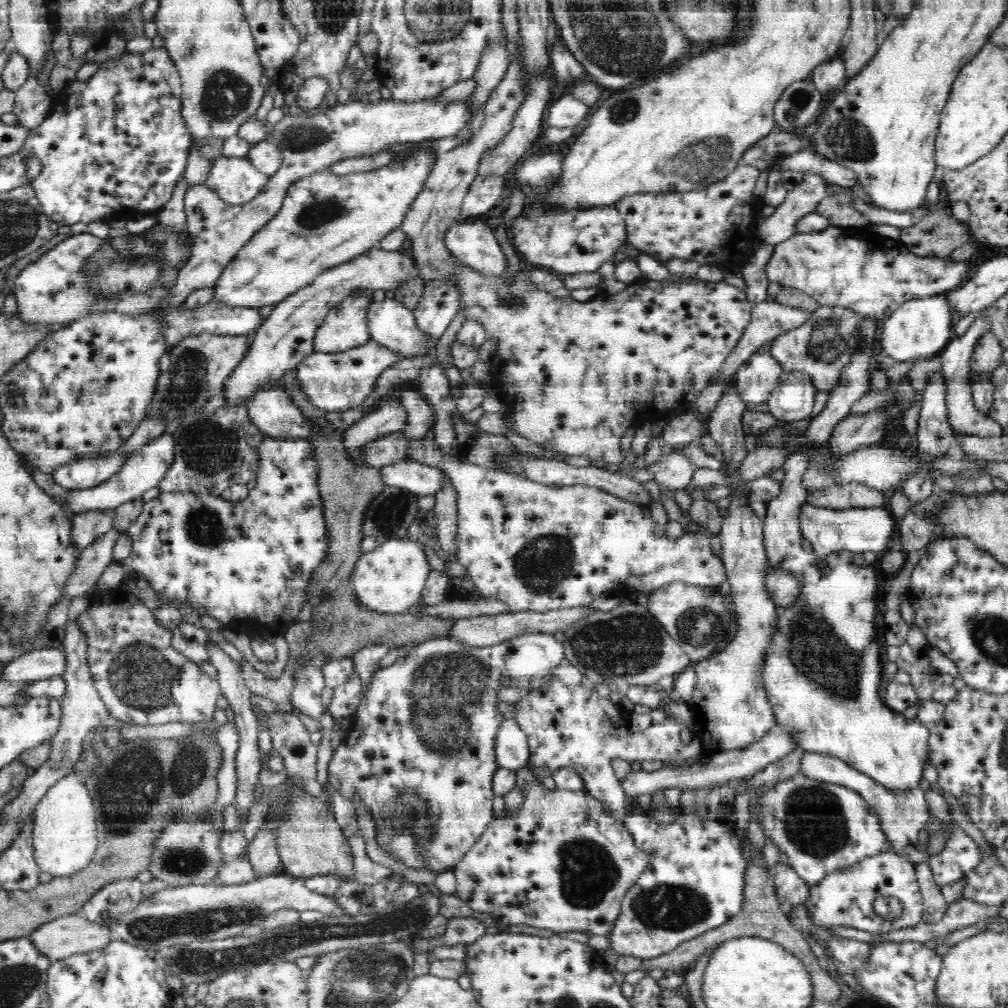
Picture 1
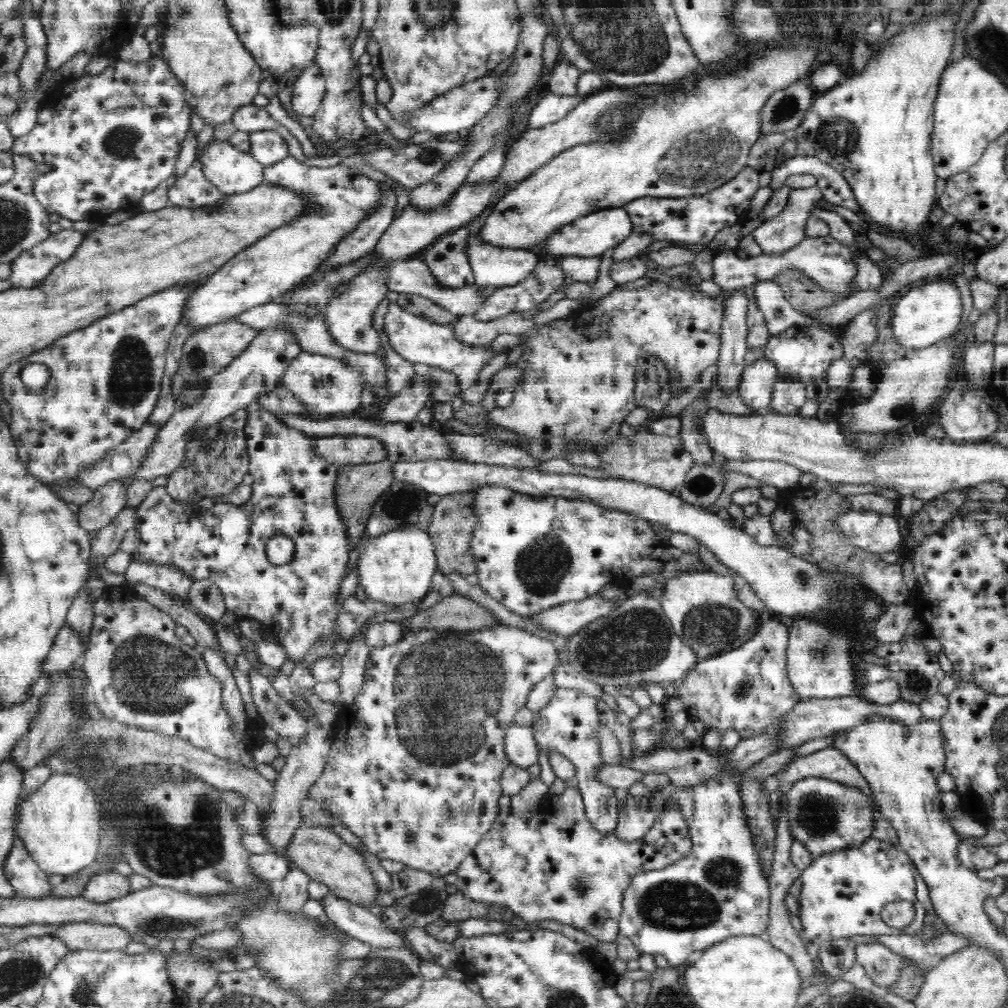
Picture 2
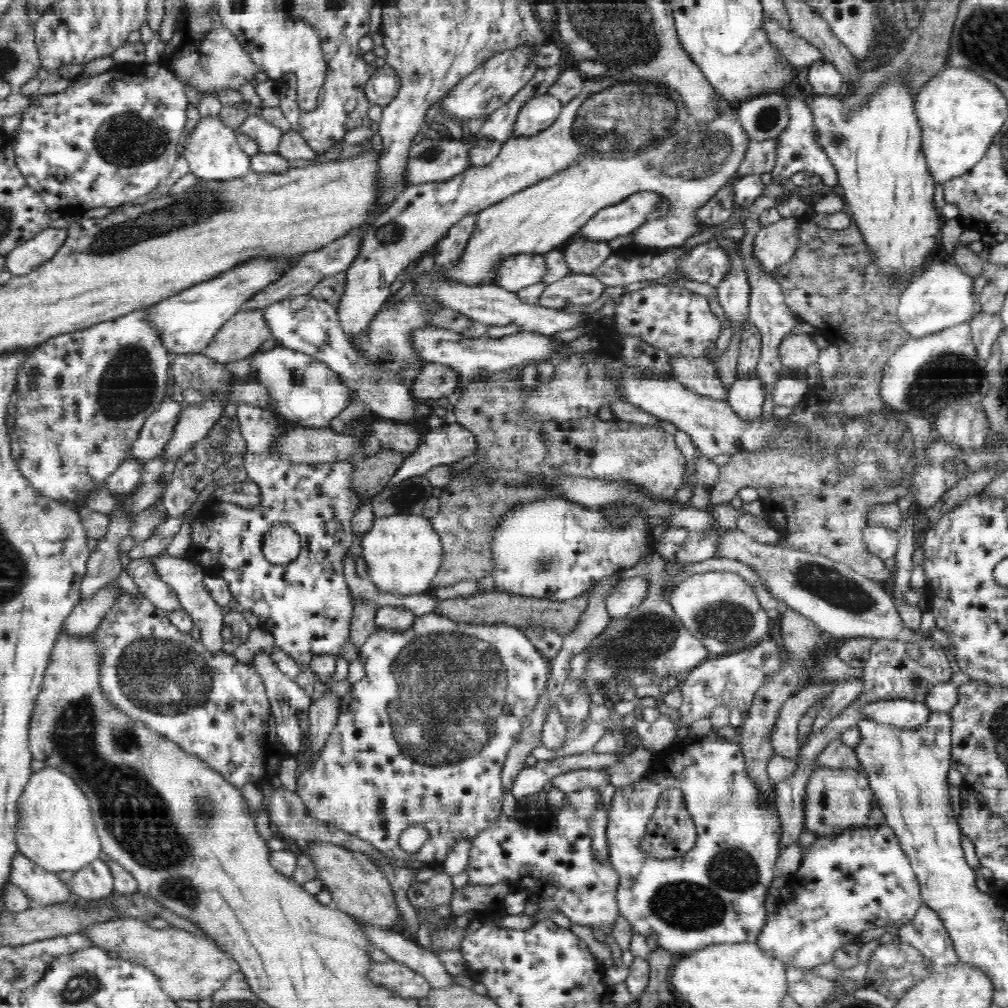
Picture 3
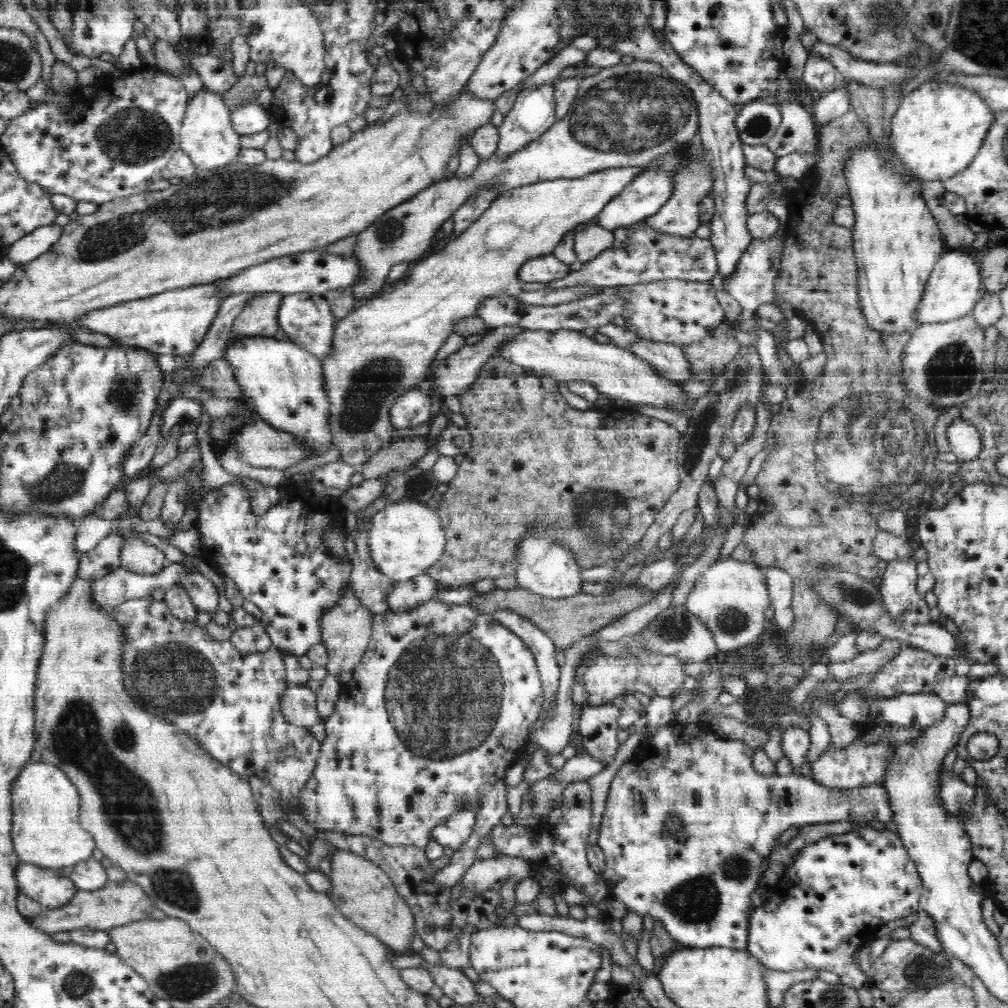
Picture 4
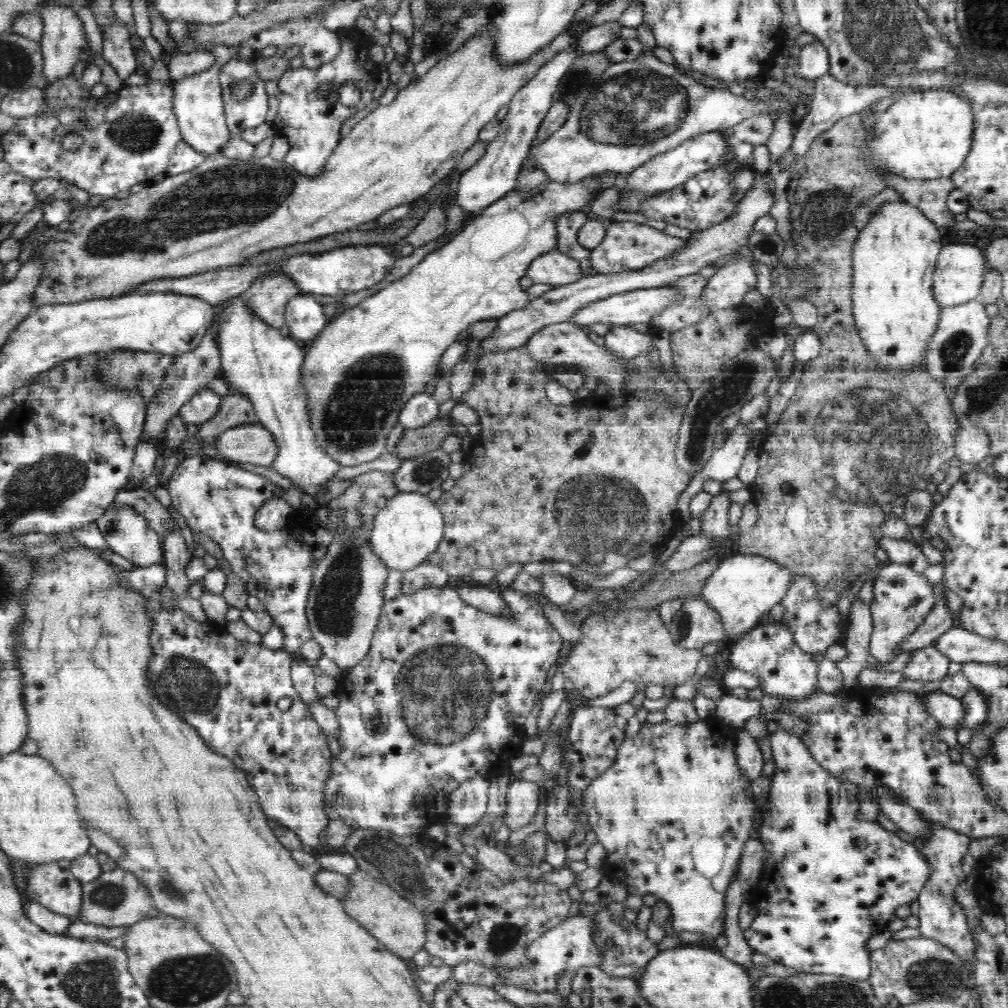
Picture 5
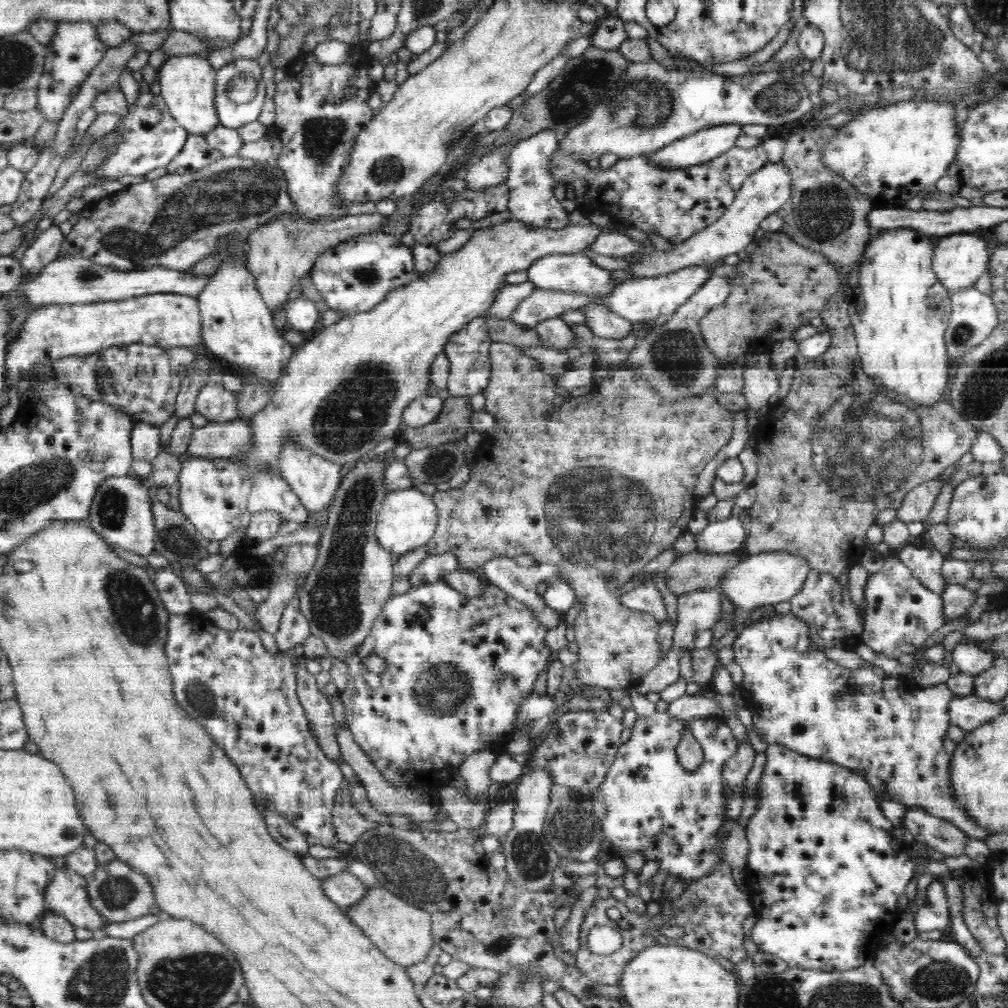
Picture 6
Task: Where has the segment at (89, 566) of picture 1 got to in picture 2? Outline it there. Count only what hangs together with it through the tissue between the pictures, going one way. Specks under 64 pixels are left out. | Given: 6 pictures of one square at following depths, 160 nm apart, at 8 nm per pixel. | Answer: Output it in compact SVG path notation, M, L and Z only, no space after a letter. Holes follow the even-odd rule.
M126 505L114 520L99 528L92 535L90 555L90 578L100 578L93 568L104 563L105 558L116 554L121 548L126 531L136 527L136 507Z

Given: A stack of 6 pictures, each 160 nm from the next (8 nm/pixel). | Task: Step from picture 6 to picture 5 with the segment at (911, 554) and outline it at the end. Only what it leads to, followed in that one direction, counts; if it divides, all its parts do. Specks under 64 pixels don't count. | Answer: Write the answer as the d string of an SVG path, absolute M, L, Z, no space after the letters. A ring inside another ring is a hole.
M883 536L878 542L878 547L886 551L888 560L908 565L918 574L923 574L924 570L930 566L930 562L928 562L924 552L913 541L906 539L896 540Z

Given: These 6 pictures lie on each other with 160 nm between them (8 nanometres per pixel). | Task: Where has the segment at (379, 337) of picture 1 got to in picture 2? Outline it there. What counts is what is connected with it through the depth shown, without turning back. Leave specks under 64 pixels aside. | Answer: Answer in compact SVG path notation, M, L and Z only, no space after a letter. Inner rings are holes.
M391 302L384 318L384 329L389 343L396 353L410 362L424 363L451 372L458 379L461 390L468 390L476 382L482 368L492 360L494 354L490 347L468 345L454 335L451 326L430 322L420 315L406 311L397 302Z

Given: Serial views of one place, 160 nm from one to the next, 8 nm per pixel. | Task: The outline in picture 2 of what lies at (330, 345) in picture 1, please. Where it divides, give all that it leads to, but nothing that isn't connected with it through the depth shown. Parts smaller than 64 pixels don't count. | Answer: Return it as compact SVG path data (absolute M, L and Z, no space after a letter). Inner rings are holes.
M370 268L356 276L342 293L330 300L324 313L324 322L328 325L328 333L340 348L362 354L380 352L380 337L372 322L378 304L386 298L388 291L388 281L385 280L384 272L381 272L380 268Z

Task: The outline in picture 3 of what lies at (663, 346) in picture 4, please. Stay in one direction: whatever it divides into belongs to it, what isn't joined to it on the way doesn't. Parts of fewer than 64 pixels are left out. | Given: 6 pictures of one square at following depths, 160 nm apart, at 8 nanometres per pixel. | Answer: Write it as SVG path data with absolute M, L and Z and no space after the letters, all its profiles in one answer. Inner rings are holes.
M704 357L669 358L671 374L684 388L713 400L728 400L716 365Z

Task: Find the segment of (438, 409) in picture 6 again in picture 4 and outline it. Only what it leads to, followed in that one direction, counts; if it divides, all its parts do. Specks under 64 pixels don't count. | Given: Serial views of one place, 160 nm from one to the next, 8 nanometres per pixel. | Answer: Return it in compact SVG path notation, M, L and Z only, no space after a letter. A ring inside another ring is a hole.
M410 389L399 396L391 407L391 424L397 430L429 423L431 404L431 394L426 395L416 389Z

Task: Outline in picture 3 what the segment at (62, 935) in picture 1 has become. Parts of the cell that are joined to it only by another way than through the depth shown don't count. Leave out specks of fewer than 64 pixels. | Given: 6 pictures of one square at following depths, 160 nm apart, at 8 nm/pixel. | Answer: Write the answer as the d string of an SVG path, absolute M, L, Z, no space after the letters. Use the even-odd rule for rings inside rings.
M123 918L86 927L82 934L94 946L106 952L116 951L123 959L148 967L159 978L160 986L166 994L176 1001L184 999L198 1002L211 997L236 970L228 954L217 948L213 942L180 928L156 930L140 920Z

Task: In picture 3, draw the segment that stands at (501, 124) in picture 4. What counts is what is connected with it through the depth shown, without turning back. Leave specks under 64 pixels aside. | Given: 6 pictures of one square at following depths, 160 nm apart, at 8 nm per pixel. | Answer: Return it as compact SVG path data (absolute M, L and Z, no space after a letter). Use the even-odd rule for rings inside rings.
M551 94L532 97L519 108L512 137L530 136L546 130L558 118L562 107L561 102Z

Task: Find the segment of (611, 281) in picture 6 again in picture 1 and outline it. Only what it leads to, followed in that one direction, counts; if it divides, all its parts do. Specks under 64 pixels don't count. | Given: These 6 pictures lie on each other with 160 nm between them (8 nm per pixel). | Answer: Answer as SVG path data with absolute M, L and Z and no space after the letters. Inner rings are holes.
M484 222L448 226L444 244L462 264L482 274L500 275L508 268L506 255Z

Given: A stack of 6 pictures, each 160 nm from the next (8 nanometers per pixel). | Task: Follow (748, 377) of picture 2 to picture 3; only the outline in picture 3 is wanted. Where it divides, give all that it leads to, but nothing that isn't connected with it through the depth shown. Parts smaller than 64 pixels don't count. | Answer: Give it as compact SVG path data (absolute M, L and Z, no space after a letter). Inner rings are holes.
M756 376L748 379L736 379L728 386L728 404L740 416L740 419L752 421L762 414L762 406L766 402L763 384Z

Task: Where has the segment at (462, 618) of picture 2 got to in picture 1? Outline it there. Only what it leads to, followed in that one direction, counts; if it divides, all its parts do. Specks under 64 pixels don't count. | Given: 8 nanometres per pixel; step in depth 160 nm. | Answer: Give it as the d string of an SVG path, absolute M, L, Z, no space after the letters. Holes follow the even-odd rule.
M292 368L288 374L284 374L282 385L301 414L317 426L316 432L308 440L313 444L313 456L317 461L318 491L324 507L329 554L324 556L324 560L312 574L308 590L304 592L304 606L312 610L312 617L308 618L308 622L312 622L312 630L308 630L308 642L300 650L300 658L292 674L293 692L299 670L303 669L315 654L324 654L324 657L328 657L328 662L332 662L339 658L352 658L353 654L360 652L366 645L384 644L400 647L421 643L446 636L456 622L454 618L424 616L412 611L398 614L370 612L357 601L350 578L357 560L363 554L362 522L368 506L386 485L380 469L357 466L348 457L342 434L328 421L327 412L318 409L310 403L308 395L302 394L302 386L296 378L295 370L296 368Z

